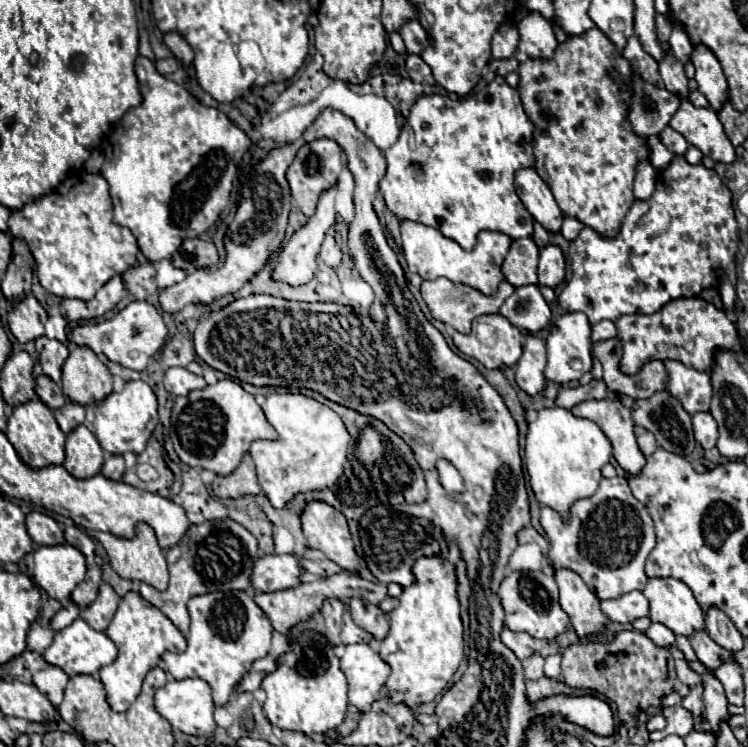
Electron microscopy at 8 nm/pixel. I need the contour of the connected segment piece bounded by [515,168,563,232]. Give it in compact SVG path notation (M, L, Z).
M521 168L515 174L515 188L529 214L549 232L561 230L563 212L559 210L549 186L539 178L535 168Z

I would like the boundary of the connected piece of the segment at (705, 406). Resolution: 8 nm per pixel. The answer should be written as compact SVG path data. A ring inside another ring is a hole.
M663 360L667 368L667 390L683 404L689 414L709 410L713 396L711 378L703 370L695 370L679 360Z

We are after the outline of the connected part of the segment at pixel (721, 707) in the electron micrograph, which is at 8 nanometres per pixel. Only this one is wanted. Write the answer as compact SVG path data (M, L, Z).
M699 660L689 662L689 668L693 672L697 672L701 676L701 680L703 680L703 704L705 704L703 716L707 718L707 722L711 724L711 728L717 730L717 726L721 722L729 720L727 698L725 698L725 692L723 692L723 684L717 680L717 676L713 674L713 670L707 668Z

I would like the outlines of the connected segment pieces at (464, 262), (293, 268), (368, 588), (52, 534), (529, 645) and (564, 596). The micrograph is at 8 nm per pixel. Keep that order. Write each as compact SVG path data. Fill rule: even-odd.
M399 220L399 228L401 228L401 242L403 242L407 266L411 272L417 272L423 280L435 280L439 276L445 276L453 282L473 286L483 294L497 292L497 286L503 280L501 264L511 246L511 238L503 236L503 232L479 232L475 248L465 250L459 244L455 244L455 240L443 236L437 228L431 226L413 220Z
M331 188L327 192L323 192L319 204L317 204L317 212L309 218L309 222L291 236L291 240L285 244L285 248L279 250L279 254L275 256L277 260L277 266L275 270L271 272L271 280L275 282L287 282L289 286L301 286L301 284L307 284L315 272L315 256L321 248L321 242L323 242L323 236L327 234L327 230L335 224L335 212L333 212L333 200L335 200L335 192L337 188Z
M339 572L339 574L327 576L327 578L319 578L315 582L299 584L299 586L289 588L289 590L279 590L279 592L269 592L269 594L255 592L255 602L259 604L259 608L267 614L273 628L285 636L287 636L289 628L293 628L297 622L303 622L303 620L311 618L315 612L319 612L327 598L337 598L345 604L349 604L351 598L361 598L361 600L367 600L371 604L379 604L383 598L387 598L387 586L379 584L379 582L373 584L369 580L363 580L361 576L351 576L347 572Z
M31 512L25 518L27 524L27 532L33 538L33 542L37 546L53 546L53 544L65 544L63 538L63 530L59 528L59 524L41 512Z
M505 626L503 632L501 632L501 642L503 642L507 648L511 648L519 660L523 660L523 658L527 658L527 656L531 656L531 654L535 652L535 650L533 650L535 640L533 640L529 634L525 634L525 632L513 632L513 630L509 630L507 626Z
M557 568L555 580L559 586L561 608L569 614L571 624L579 636L597 636L605 630L607 616L599 608L599 598L583 584L577 572Z

